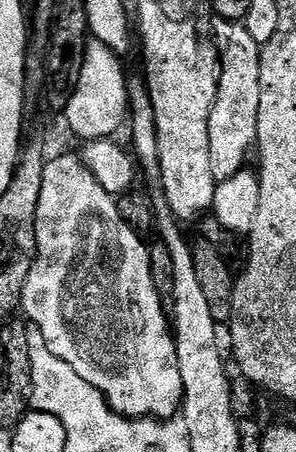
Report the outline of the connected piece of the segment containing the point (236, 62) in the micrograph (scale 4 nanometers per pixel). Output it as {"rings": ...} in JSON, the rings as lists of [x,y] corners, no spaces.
{"rings":[[[214,19],[213,40],[217,43],[217,56],[221,60],[221,73],[215,106],[209,119],[209,137],[211,138],[211,174],[217,181],[231,178],[246,167],[245,159],[251,156],[257,142],[257,123],[259,122],[259,74],[261,73],[262,45],[247,34],[244,23],[235,20]]]}

